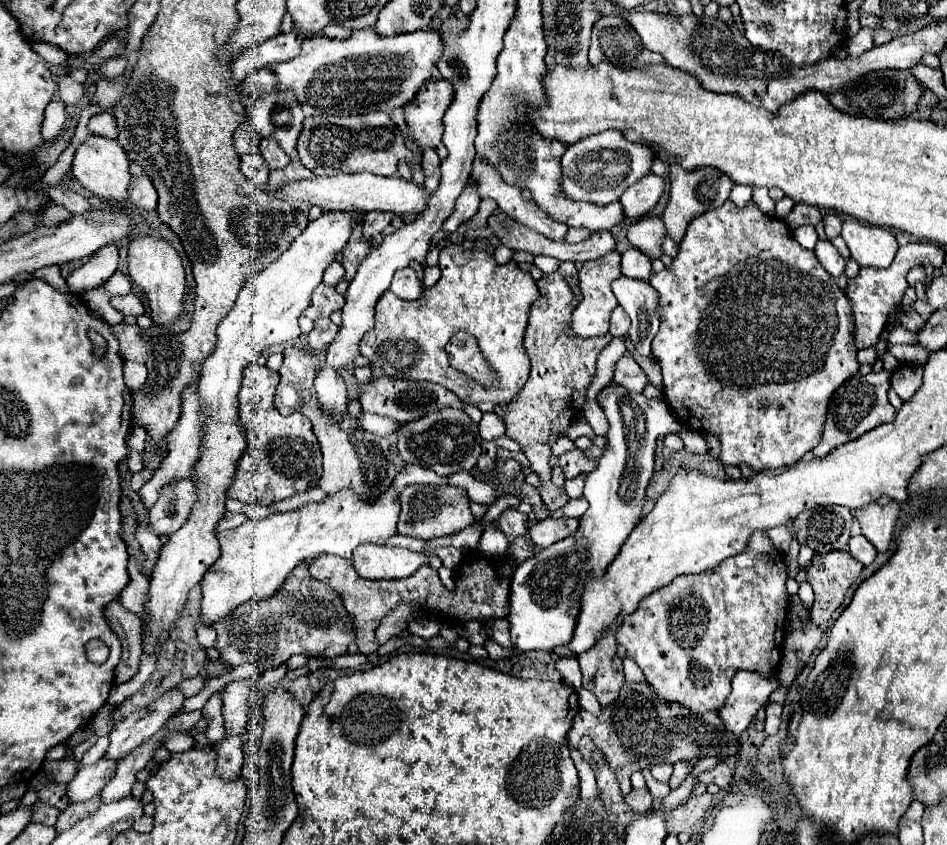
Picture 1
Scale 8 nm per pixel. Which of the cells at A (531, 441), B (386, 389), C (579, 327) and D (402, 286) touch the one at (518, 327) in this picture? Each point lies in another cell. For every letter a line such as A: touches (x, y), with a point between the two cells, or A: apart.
A: touches (524, 348)
B: touches (428, 380)
C: apart
D: touches (405, 300)

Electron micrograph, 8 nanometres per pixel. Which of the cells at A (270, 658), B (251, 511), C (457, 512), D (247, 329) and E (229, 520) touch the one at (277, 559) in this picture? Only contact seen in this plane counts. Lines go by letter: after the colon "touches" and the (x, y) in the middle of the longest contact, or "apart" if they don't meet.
A: touches (260, 598)
B: touches (262, 519)
C: touches (399, 513)
D: touches (215, 560)
E: touches (231, 528)

